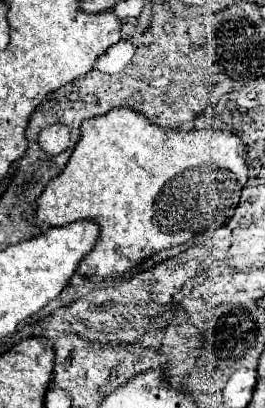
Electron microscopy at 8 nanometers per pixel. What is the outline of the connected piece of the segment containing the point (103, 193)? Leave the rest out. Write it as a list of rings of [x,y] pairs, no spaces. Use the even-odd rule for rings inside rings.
[[[112,109],[102,117],[82,123],[82,137],[72,151],[70,161],[58,177],[50,179],[38,197],[34,223],[38,227],[58,227],[82,219],[98,223],[98,241],[94,249],[80,261],[76,273],[88,279],[110,279],[140,265],[144,259],[162,249],[182,245],[208,229],[226,225],[234,215],[240,189],[248,179],[244,155],[244,145],[228,131],[204,129],[180,133],[172,129],[160,129],[132,109]],[[180,231],[184,233],[182,241],[178,241]]]

